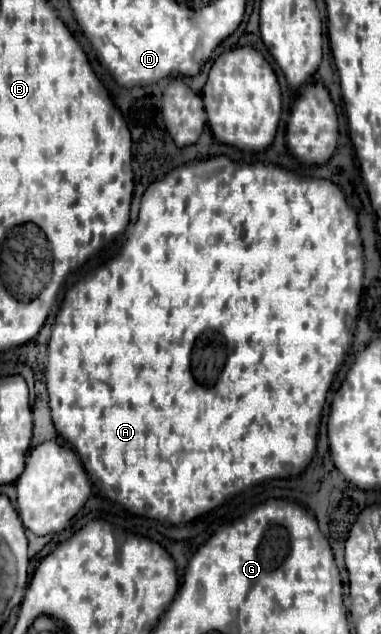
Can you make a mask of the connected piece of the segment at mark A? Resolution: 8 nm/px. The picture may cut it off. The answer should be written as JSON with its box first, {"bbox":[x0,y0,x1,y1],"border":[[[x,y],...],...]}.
{"bbox":[46,156,364,524],"border":[[[214,156],[176,166],[166,178],[152,182],[142,196],[138,222],[122,250],[66,292],[48,342],[46,388],[52,420],[58,434],[78,452],[90,478],[94,476],[94,484],[132,514],[186,524],[248,486],[268,478],[300,474],[314,456],[320,412],[328,388],[354,342],[364,276],[362,252],[356,214],[350,210],[340,186],[330,180],[302,180],[294,172],[274,164],[244,164],[228,156]]]}

